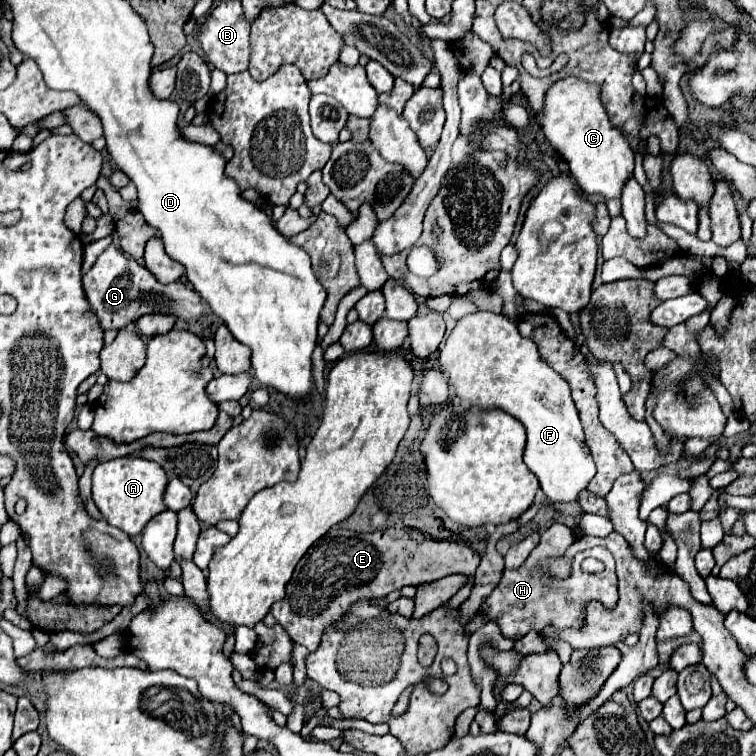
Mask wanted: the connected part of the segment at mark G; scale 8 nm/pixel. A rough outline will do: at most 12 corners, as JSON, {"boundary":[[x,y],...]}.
{"boundary":[[110,244],[84,274],[104,330],[144,314],[194,320],[200,296]]}

